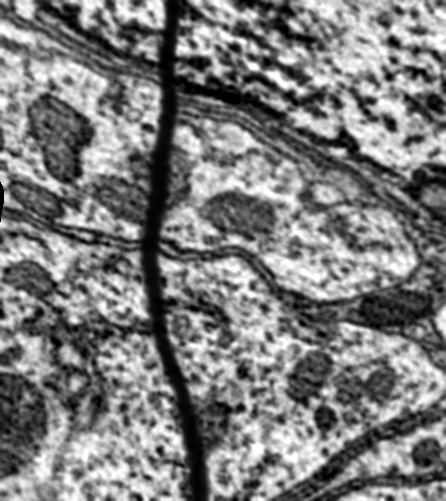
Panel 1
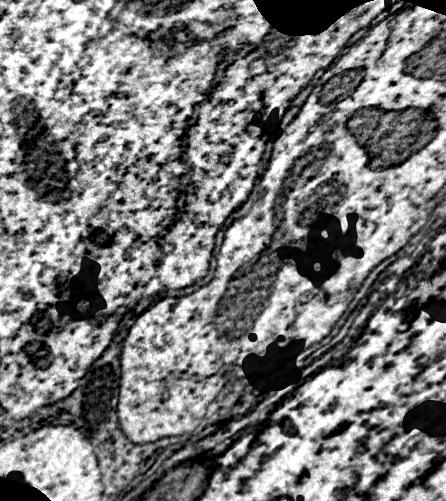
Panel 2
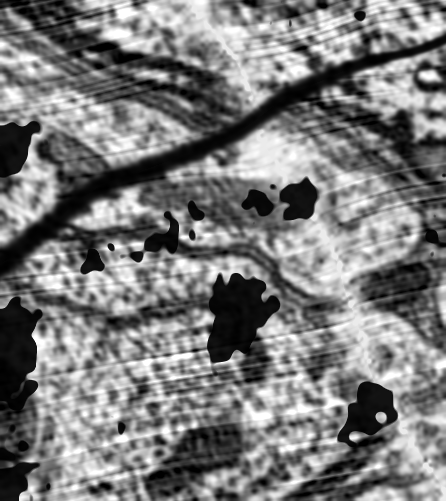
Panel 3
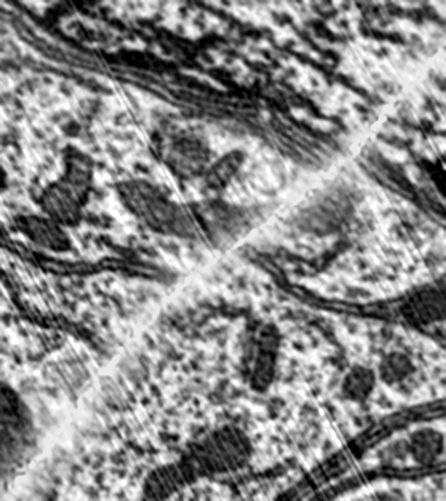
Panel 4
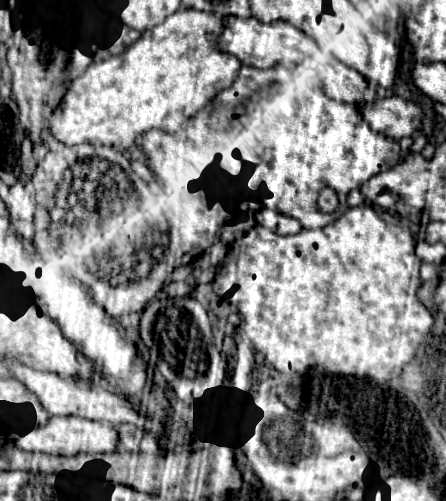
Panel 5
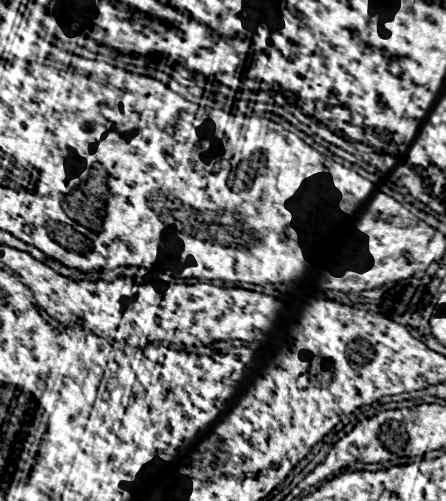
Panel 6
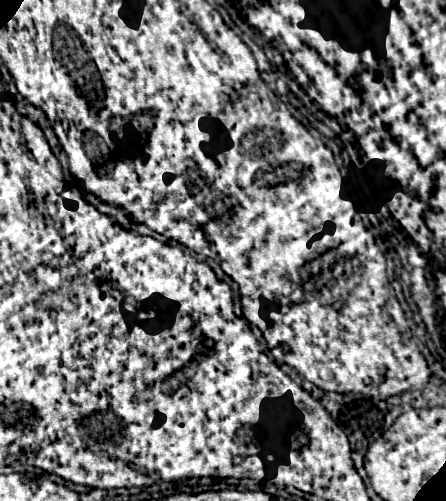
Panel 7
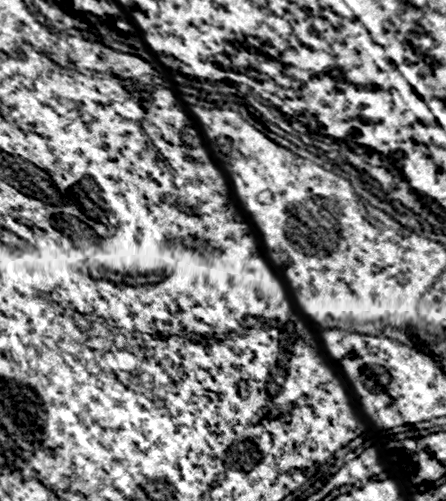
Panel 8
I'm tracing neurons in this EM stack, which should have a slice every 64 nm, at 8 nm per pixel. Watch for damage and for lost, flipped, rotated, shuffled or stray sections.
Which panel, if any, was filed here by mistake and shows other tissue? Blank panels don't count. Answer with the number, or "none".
5

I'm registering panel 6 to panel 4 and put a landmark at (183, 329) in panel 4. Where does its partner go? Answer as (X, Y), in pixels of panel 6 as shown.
(192, 350)

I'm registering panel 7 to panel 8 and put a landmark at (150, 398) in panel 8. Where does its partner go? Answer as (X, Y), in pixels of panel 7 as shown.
(59, 330)

